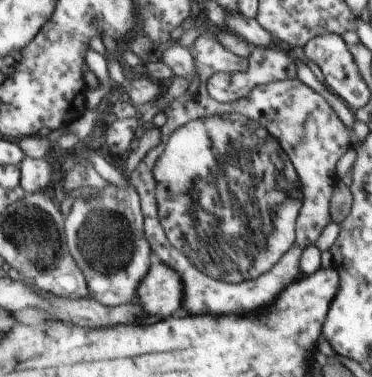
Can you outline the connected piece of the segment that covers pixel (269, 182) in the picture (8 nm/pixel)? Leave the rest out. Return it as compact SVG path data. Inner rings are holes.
M211 30L205 31L196 39L194 49L196 65L202 75L199 92L191 95L187 92L181 97L177 97L164 111L168 116L168 122L161 128L164 139L161 143L149 151L147 157L136 167L132 173L131 183L137 187L139 195L142 197L142 207L146 214L147 237L150 238L154 248L155 257L159 255L171 268L179 271L183 281L187 281L187 303L186 309L191 315L249 315L249 313L259 313L265 307L277 303L278 297L294 281L299 279L299 259L301 253L323 231L323 227L329 223L329 199L335 187L335 163L339 157L347 151L349 145L349 135L345 133L345 125L337 119L335 111L327 105L327 101L315 93L299 78L284 79L267 83L267 85L257 85L242 100L235 103L220 102L211 95L211 78L218 73L230 71L231 73L243 73L250 67L248 59L240 57L231 52L219 39L217 33Z

